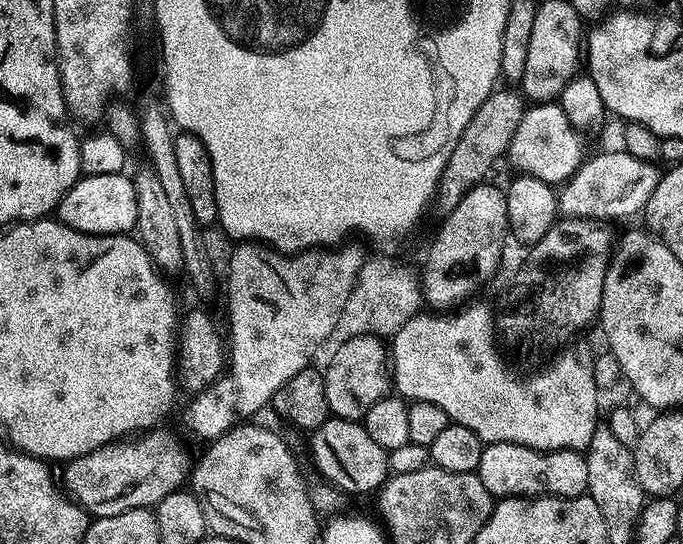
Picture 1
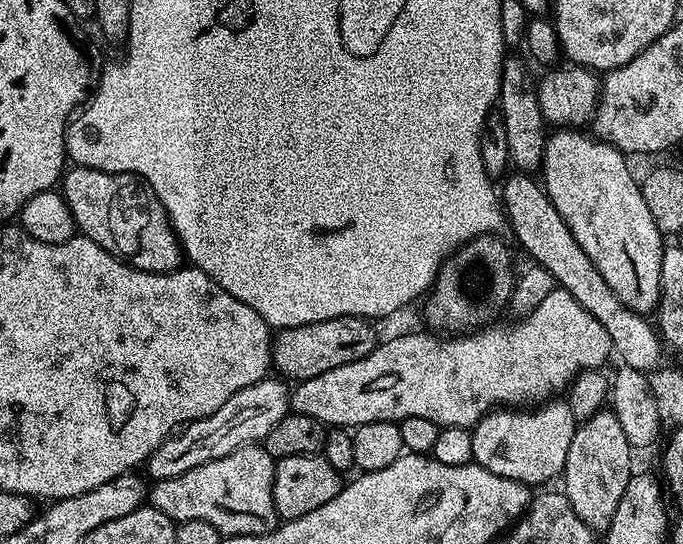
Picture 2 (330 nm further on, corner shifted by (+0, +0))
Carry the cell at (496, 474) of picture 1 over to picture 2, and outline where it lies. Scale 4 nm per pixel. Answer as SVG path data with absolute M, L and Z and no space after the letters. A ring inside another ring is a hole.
M553 398L527 410L493 410L471 429L474 442L473 461L502 478L517 480L529 486L544 484L563 473L566 453L578 421L570 414L567 399Z

